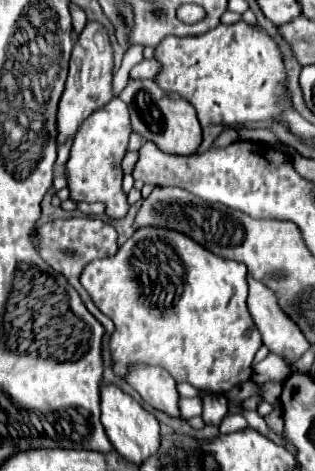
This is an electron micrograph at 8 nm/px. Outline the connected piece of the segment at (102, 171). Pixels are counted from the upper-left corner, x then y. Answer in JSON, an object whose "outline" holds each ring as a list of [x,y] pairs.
{"outline":[[[112,99],[106,107],[94,111],[78,129],[70,159],[64,165],[64,173],[68,179],[68,189],[70,189],[70,199],[76,203],[104,203],[106,205],[106,217],[112,221],[118,221],[126,217],[130,205],[128,197],[122,189],[122,159],[128,151],[128,139],[132,135],[130,127],[130,113],[128,105],[122,103],[122,99]]]}

